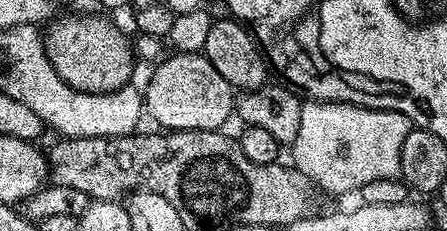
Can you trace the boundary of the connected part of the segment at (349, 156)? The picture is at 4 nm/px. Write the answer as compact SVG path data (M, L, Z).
M308 99L301 110L301 127L297 138L289 146L290 163L305 178L309 178L316 189L327 192L358 193L369 182L381 182L381 178L400 179L401 145L409 138L412 123L405 114L380 108L363 108L359 104L337 104L333 100Z

